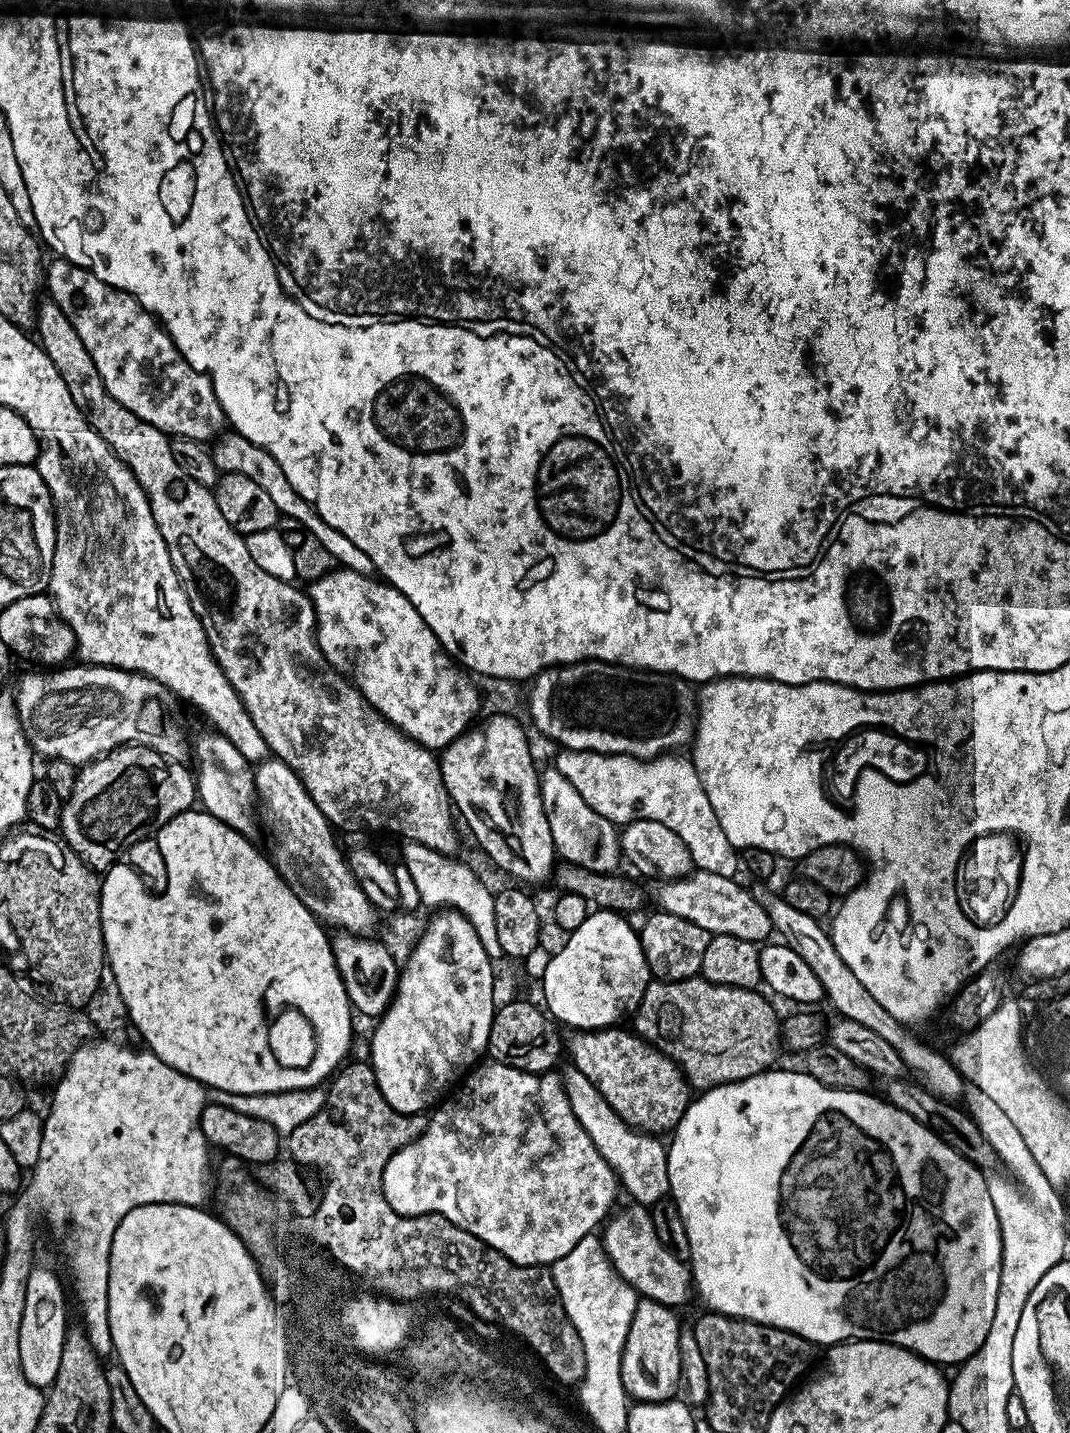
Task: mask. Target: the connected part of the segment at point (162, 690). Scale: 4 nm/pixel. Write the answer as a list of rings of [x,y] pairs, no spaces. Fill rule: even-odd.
[[[60,666],[55,670],[32,670],[14,688],[17,718],[20,719],[25,738],[34,753],[45,758],[65,759],[77,766],[89,764],[106,752],[125,746],[155,748],[160,755],[173,762],[183,761],[184,732],[172,717],[172,706],[176,703],[173,693],[165,684],[144,676],[141,672],[127,672],[124,668],[107,666]]]

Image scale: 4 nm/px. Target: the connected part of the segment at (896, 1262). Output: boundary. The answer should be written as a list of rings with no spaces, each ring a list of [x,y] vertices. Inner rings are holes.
[[[769,1070],[760,1072],[757,1076],[751,1076],[745,1080],[737,1080],[735,1084],[720,1084],[716,1088],[701,1091],[700,1096],[689,1103],[688,1108],[677,1122],[671,1133],[668,1150],[668,1173],[670,1174],[670,1200],[676,1203],[676,1212],[684,1223],[684,1236],[688,1244],[696,1248],[696,1268],[694,1264],[694,1288],[700,1292],[700,1300],[708,1310],[718,1310],[723,1316],[733,1316],[735,1320],[752,1320],[755,1324],[765,1324],[771,1328],[781,1328],[787,1332],[793,1332],[799,1336],[805,1336],[812,1341],[813,1345],[831,1346],[842,1344],[845,1340],[884,1340],[887,1344],[897,1344],[906,1350],[915,1352],[924,1360],[930,1360],[937,1366],[952,1364],[959,1366],[965,1360],[970,1359],[986,1342],[986,1334],[990,1334],[990,1322],[994,1322],[994,1306],[998,1306],[998,1286],[1000,1285],[1000,1267],[1002,1266],[1002,1234],[998,1226],[998,1214],[994,1214],[994,1202],[990,1202],[990,1190],[985,1173],[976,1165],[971,1164],[966,1158],[959,1156],[953,1148],[944,1144],[944,1139],[935,1136],[926,1126],[914,1122],[910,1114],[902,1114],[887,1099],[879,1095],[871,1096],[871,1091],[851,1092],[850,1090],[838,1090],[830,1086],[822,1086],[812,1076],[803,1070],[797,1072],[776,1072]]]

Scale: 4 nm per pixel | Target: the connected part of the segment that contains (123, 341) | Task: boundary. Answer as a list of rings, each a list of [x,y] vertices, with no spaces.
[[[63,258],[46,268],[46,292],[78,330],[82,346],[90,350],[98,374],[110,394],[126,410],[138,414],[169,437],[212,442],[225,431],[224,411],[208,376],[202,375],[178,350],[176,343],[130,294],[102,282],[88,268]]]

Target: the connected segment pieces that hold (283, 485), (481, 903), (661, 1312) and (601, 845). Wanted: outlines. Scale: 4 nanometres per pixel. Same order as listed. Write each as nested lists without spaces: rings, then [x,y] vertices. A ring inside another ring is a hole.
[[[228,430],[211,445],[210,451],[220,474],[225,472],[246,474],[246,478],[258,482],[258,486],[262,486],[262,490],[266,490],[266,494],[270,494],[270,498],[274,502],[274,506],[278,506],[281,516],[298,518],[298,522],[302,522],[302,526],[306,526],[310,530],[314,530],[314,534],[318,534],[322,546],[326,546],[326,550],[330,550],[333,561],[339,562],[343,567],[355,572],[368,574],[373,571],[370,558],[366,558],[366,554],[362,554],[362,550],[358,550],[350,541],[345,540],[339,532],[333,532],[330,525],[321,524],[320,516],[312,509],[310,502],[302,499],[294,490],[294,486],[290,486],[290,482],[286,482],[286,474],[282,474],[282,466],[278,466],[278,462],[274,462],[274,458],[266,450],[262,450],[262,446],[254,446],[254,442],[250,442],[250,438],[242,438],[238,433]]]
[[[408,842],[403,846],[405,848],[402,863],[405,868],[410,870],[410,875],[414,878],[415,885],[418,886],[421,905],[427,906],[429,904],[432,910],[447,906],[449,909],[459,912],[465,920],[474,926],[474,930],[478,934],[482,946],[488,951],[488,955],[493,958],[499,957],[501,951],[494,930],[496,897],[493,889],[476,888],[475,874],[460,861],[460,858],[443,856],[441,852],[435,852],[421,844]]]
[[[641,1299],[634,1310],[626,1346],[622,1350],[622,1382],[636,1402],[673,1399],[680,1388],[680,1333],[682,1325],[673,1309],[658,1301]]]
[[[554,766],[539,773],[540,797],[546,818],[550,822],[552,845],[556,847],[556,855],[561,861],[577,864],[586,870],[612,874],[622,864],[620,850],[620,834],[617,825],[605,818],[603,811],[592,808],[570,782]]]

